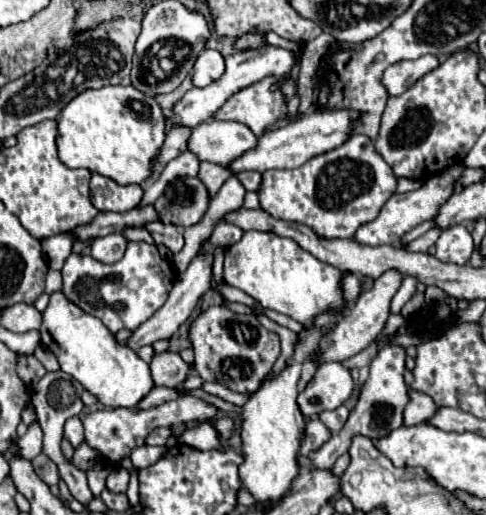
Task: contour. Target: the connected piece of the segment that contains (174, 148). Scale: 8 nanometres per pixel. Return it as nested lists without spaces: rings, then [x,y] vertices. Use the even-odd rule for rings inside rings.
[[[177,125],[171,131],[167,131],[167,139],[165,139],[165,145],[161,151],[161,169],[157,169],[157,177],[161,175],[167,161],[171,161],[177,155],[181,155],[183,151],[187,151],[189,137],[191,137],[191,127],[185,127],[185,125]]]

